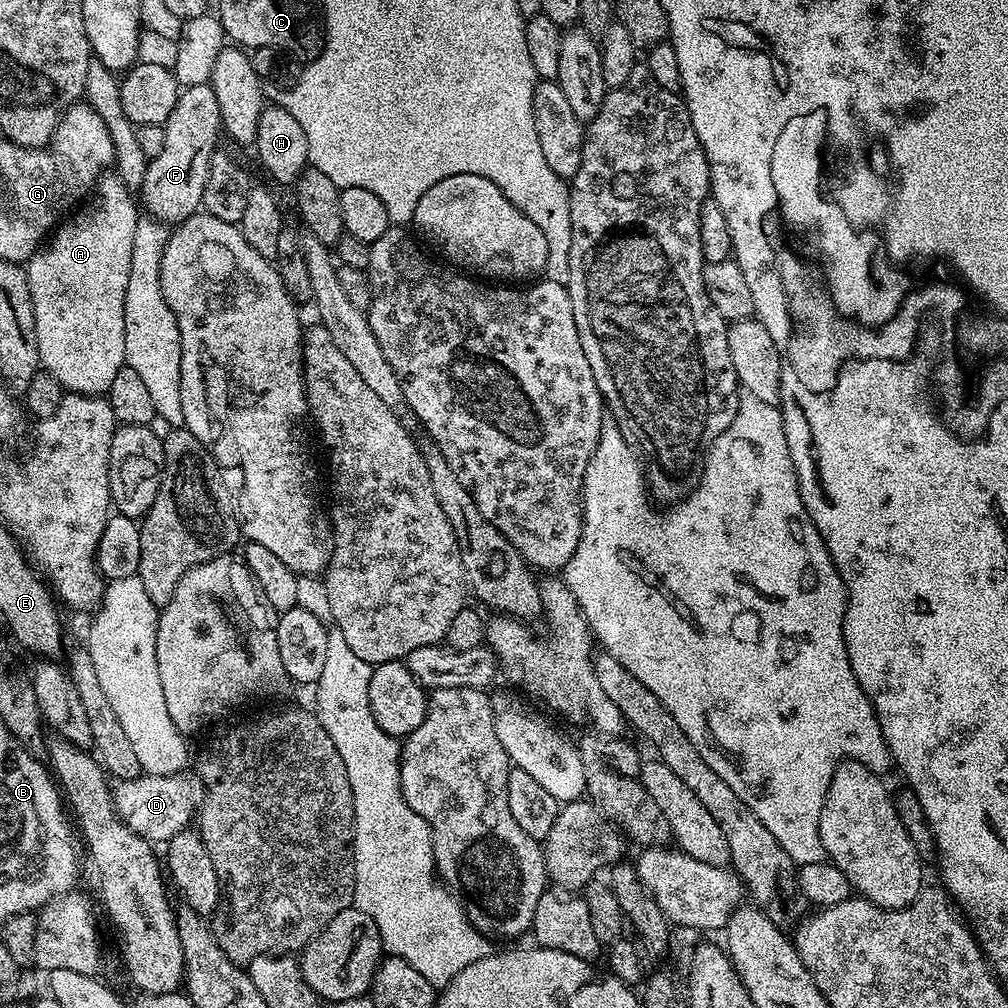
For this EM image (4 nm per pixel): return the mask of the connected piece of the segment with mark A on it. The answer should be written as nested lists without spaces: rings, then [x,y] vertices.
[[[105,174],[96,181],[96,187],[83,208],[84,212],[77,211],[73,220],[65,219],[51,233],[50,243],[37,250],[31,260],[27,261],[26,271],[34,306],[34,330],[40,368],[58,378],[65,392],[77,392],[83,396],[104,396],[110,382],[114,382],[114,374],[126,367],[124,303],[126,286],[130,282],[134,230],[142,216],[133,193],[116,174]]]

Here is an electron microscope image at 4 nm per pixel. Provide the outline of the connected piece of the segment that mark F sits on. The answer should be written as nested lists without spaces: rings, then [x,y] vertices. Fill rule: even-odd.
[[[211,83],[181,87],[178,102],[174,110],[170,110],[168,121],[163,124],[166,130],[166,142],[158,158],[148,161],[146,174],[138,189],[139,203],[151,219],[159,220],[168,226],[175,226],[201,211],[202,190],[206,190],[206,174],[210,174],[210,158],[218,150],[219,144],[216,143],[219,142],[220,136],[222,137],[223,122],[218,106],[218,94],[214,94]]]

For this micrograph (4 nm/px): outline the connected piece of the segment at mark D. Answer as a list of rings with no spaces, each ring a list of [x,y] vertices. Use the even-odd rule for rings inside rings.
[[[148,776],[119,781],[111,789],[113,806],[128,828],[144,840],[167,842],[193,823],[198,812],[198,784],[188,776]]]

